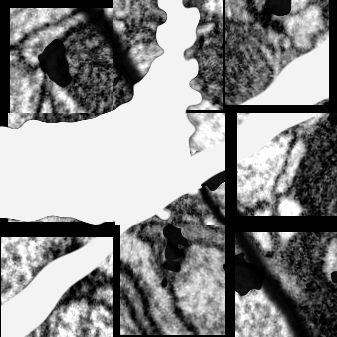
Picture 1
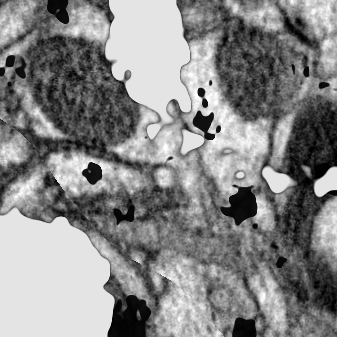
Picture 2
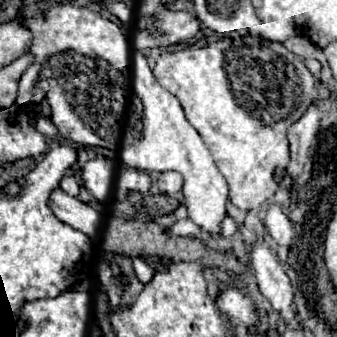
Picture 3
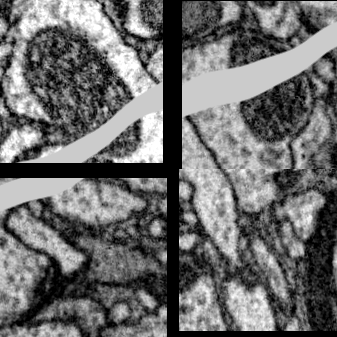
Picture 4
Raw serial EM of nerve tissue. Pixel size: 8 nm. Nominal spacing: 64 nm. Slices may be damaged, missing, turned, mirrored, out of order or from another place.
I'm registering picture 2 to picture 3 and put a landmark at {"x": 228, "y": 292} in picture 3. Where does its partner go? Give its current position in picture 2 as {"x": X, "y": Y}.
{"x": 218, "y": 287}

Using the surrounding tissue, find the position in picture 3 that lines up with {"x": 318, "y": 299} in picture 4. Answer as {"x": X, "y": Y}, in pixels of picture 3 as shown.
{"x": 310, "y": 287}

